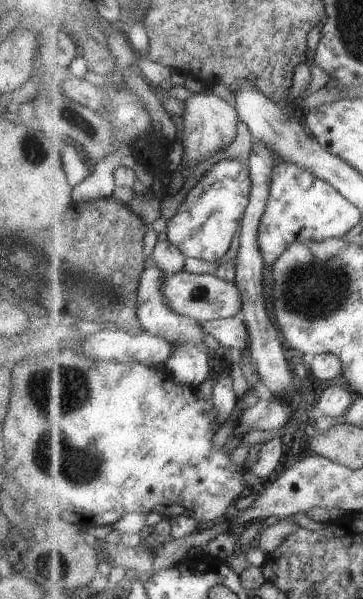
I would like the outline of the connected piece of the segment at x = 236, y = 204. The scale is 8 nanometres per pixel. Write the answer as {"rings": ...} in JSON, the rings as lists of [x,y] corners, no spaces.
{"rings":[[[238,158],[222,159],[183,198],[177,213],[168,219],[166,235],[177,246],[185,258],[200,258],[208,262],[219,261],[232,246],[232,240],[240,228],[244,212],[250,202],[252,191],[250,165]]]}

